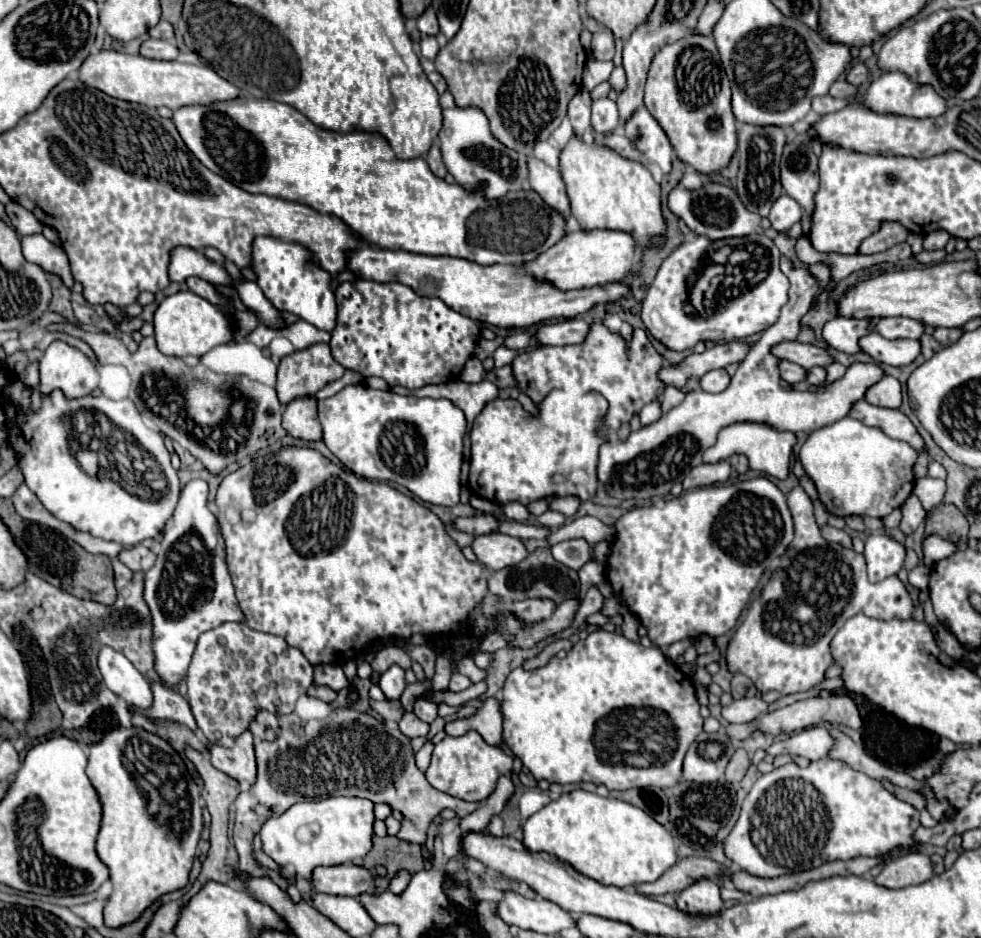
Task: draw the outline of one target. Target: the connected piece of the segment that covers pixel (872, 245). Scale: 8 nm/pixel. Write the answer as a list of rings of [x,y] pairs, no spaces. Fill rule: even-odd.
[[[882,222],[880,230],[860,244],[860,252],[862,254],[884,252],[894,244],[906,242],[906,238],[908,238],[908,230],[900,222]]]

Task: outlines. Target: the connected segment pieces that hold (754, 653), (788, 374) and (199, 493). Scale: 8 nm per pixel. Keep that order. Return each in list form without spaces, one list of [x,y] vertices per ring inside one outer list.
[[[800,486],[788,494],[788,508],[794,518],[796,536],[780,558],[780,570],[764,586],[760,602],[752,602],[746,620],[726,650],[730,672],[746,674],[760,692],[778,690],[780,694],[808,690],[824,680],[824,672],[834,664],[828,650],[830,640],[848,618],[860,612],[880,620],[910,618],[914,610],[898,576],[872,584],[866,576],[862,554],[822,538],[814,520],[812,500]]]
[[[780,360],[778,362],[778,372],[780,372],[780,378],[786,380],[788,384],[802,382],[804,374],[806,374],[806,370],[802,366],[796,366],[794,362],[788,362],[788,360]]]
[[[192,480],[184,486],[174,510],[174,528],[164,532],[156,566],[144,578],[144,600],[148,602],[154,624],[154,666],[168,688],[176,688],[186,674],[196,638],[204,630],[212,630],[220,622],[244,622],[226,568],[224,540],[216,516],[208,510],[206,502],[208,484],[204,480]]]

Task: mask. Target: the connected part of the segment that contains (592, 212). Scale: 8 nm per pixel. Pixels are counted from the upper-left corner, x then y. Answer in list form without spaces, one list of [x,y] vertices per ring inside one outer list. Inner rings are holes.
[[[572,136],[560,152],[560,174],[566,182],[572,216],[582,230],[624,230],[644,246],[664,242],[666,222],[660,210],[660,184],[654,182],[642,162],[622,158],[604,144],[586,144],[582,138]]]

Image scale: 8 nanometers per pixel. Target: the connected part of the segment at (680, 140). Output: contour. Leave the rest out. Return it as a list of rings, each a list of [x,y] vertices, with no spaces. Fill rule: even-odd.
[[[690,34],[678,42],[660,48],[648,72],[644,104],[668,134],[676,150],[676,156],[682,162],[690,164],[696,172],[712,174],[724,170],[730,164],[730,158],[736,152],[736,118],[732,118],[732,108],[730,108],[730,82],[724,74],[720,54],[716,50],[712,36]]]

